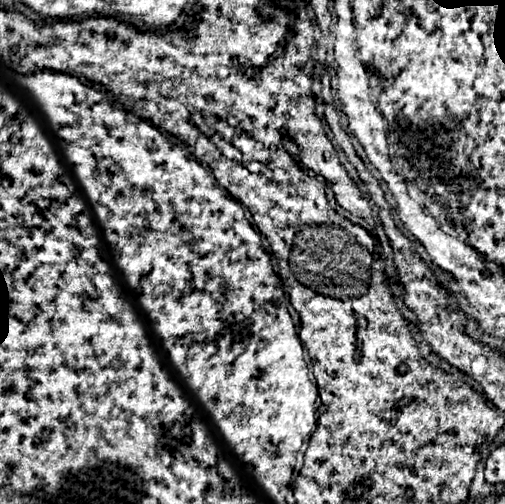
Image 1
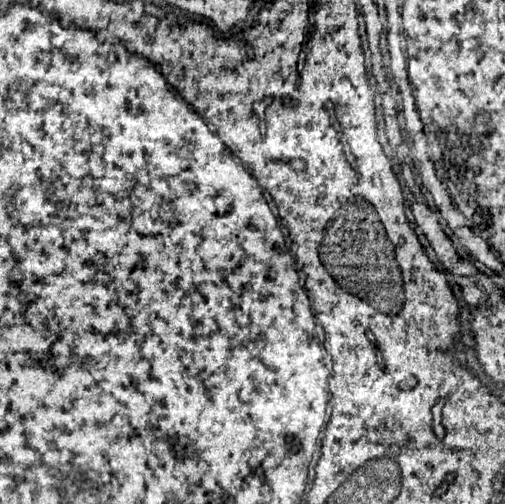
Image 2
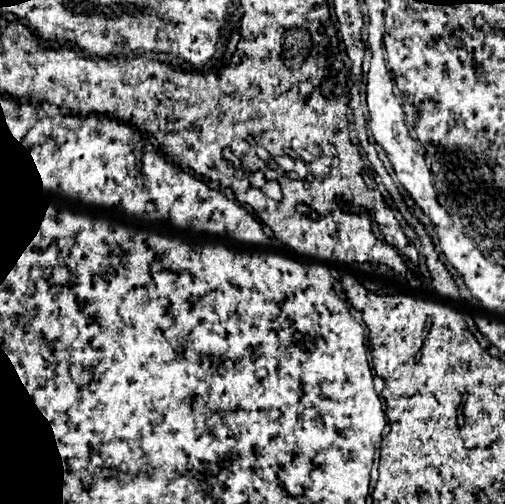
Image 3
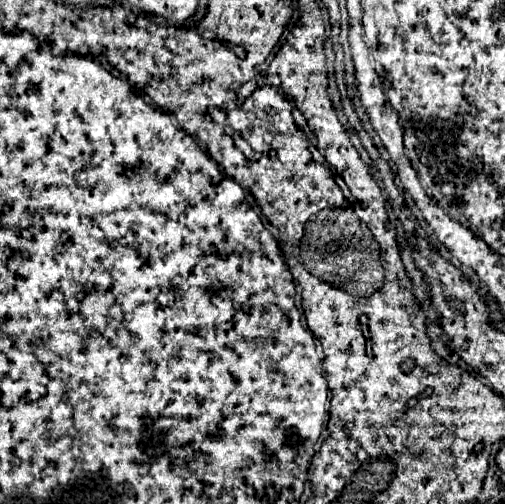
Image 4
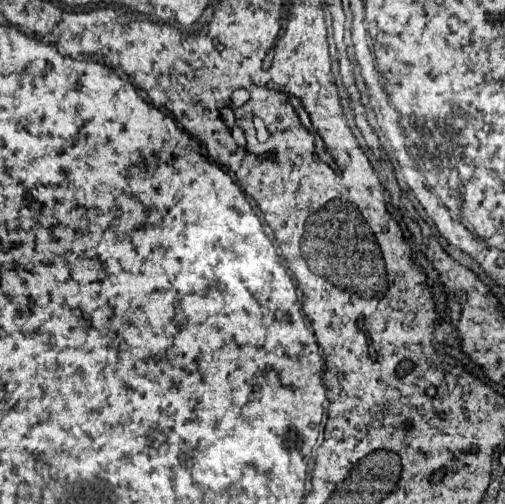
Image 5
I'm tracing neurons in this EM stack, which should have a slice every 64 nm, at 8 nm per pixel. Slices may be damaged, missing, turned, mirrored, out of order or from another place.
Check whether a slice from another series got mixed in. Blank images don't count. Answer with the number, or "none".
none

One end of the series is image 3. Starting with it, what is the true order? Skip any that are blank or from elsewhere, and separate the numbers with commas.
3, 1, 4, 5, 2

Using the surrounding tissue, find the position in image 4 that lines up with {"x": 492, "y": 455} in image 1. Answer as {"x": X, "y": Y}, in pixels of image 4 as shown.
{"x": 501, "y": 448}

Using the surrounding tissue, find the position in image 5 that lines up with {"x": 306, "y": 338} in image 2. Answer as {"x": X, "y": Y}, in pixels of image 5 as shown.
{"x": 297, "y": 334}

